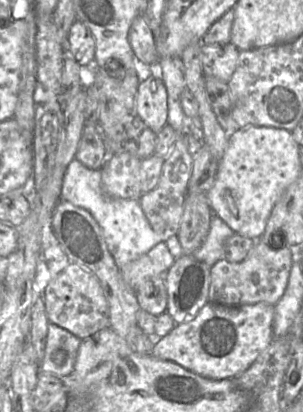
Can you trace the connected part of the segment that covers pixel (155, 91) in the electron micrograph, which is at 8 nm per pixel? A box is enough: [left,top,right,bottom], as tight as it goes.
[136,76,168,135]

